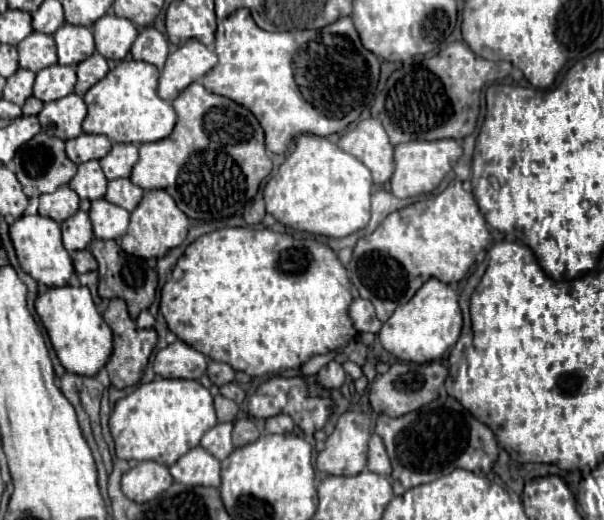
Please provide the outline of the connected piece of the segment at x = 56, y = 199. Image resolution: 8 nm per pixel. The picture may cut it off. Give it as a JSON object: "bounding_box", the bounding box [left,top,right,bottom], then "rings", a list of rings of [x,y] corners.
{"bounding_box":[39,185,79,223],"rings":[[[67,185],[39,197],[39,215],[51,217],[57,223],[63,223],[67,217],[77,213],[77,209],[79,209],[79,197]]]}

